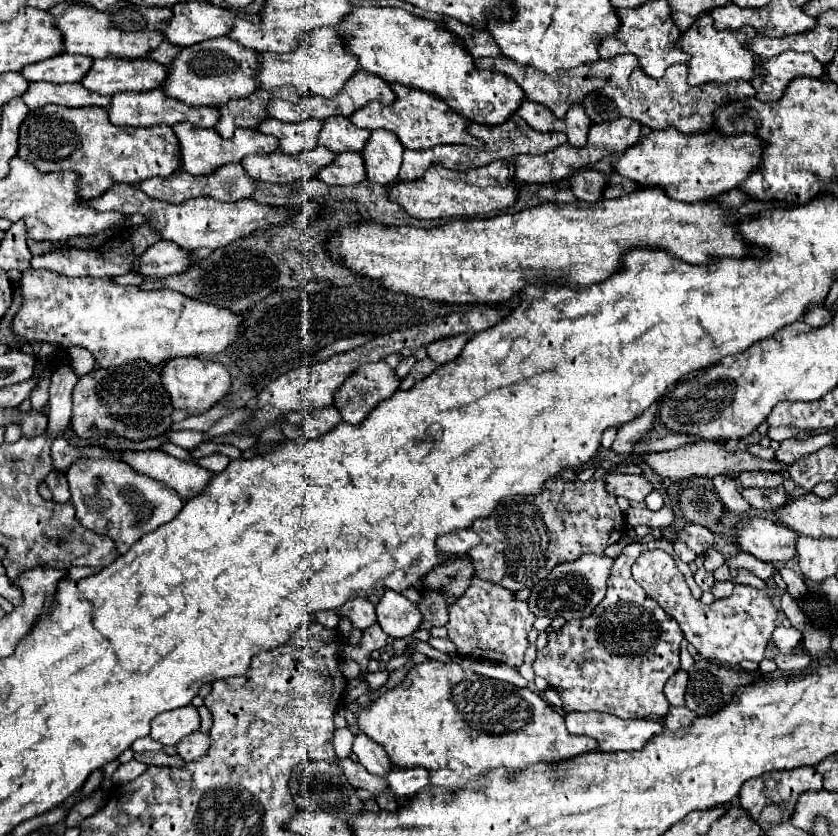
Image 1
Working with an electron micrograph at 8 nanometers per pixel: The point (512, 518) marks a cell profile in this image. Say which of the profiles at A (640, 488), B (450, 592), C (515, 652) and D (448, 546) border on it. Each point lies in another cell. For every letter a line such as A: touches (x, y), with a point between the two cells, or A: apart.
A: touches (607, 489)
B: touches (472, 564)
C: touches (495, 583)
D: touches (477, 543)

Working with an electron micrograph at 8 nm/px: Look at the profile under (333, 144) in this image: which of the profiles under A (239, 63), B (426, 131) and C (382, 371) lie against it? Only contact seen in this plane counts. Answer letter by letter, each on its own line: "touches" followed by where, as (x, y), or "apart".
A: apart
B: touches (357, 125)
C: apart

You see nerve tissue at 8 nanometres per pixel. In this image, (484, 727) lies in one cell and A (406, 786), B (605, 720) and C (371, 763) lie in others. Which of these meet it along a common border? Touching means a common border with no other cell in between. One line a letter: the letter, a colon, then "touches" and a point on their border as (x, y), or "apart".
A: touches (415, 767)
B: touches (579, 735)
C: touches (380, 745)

